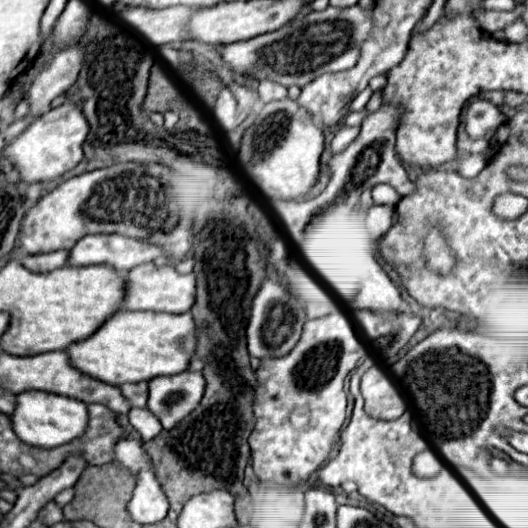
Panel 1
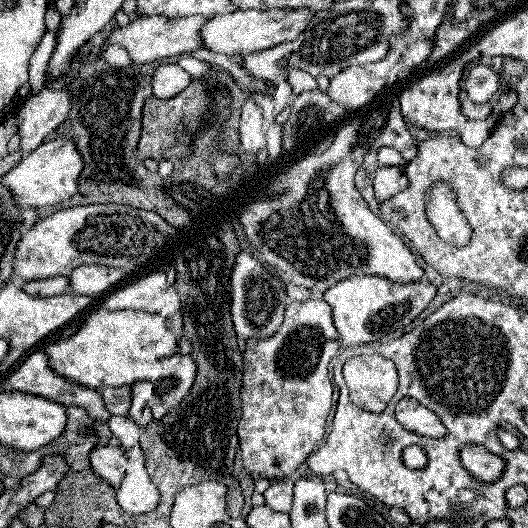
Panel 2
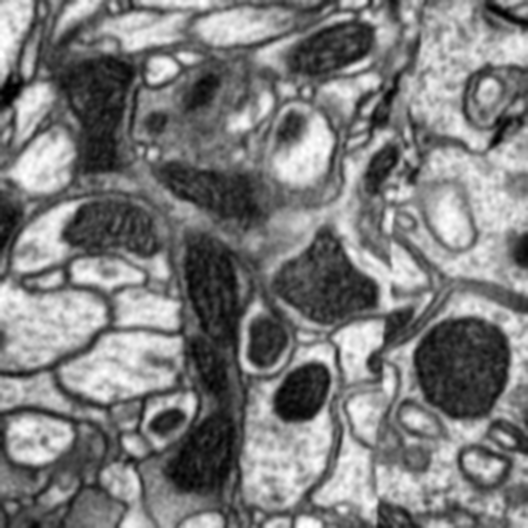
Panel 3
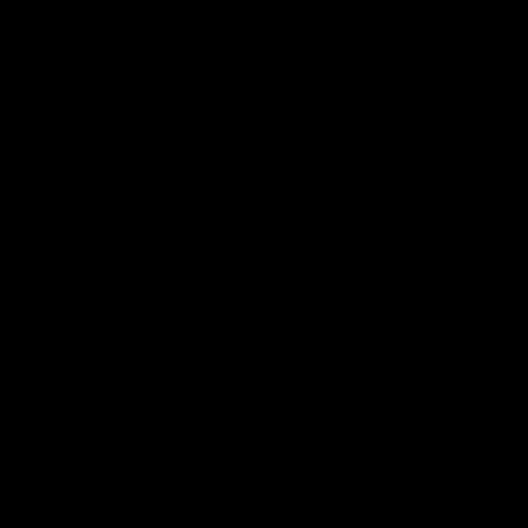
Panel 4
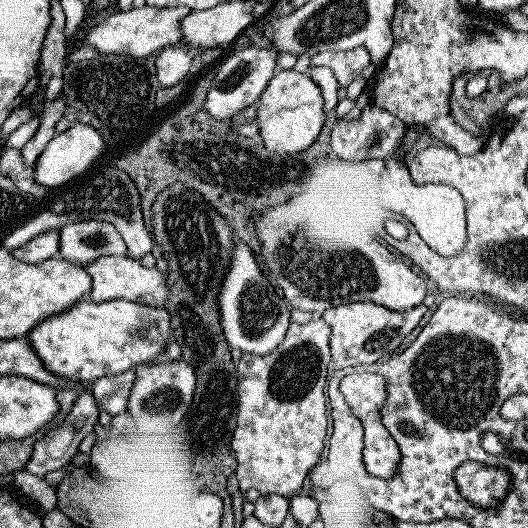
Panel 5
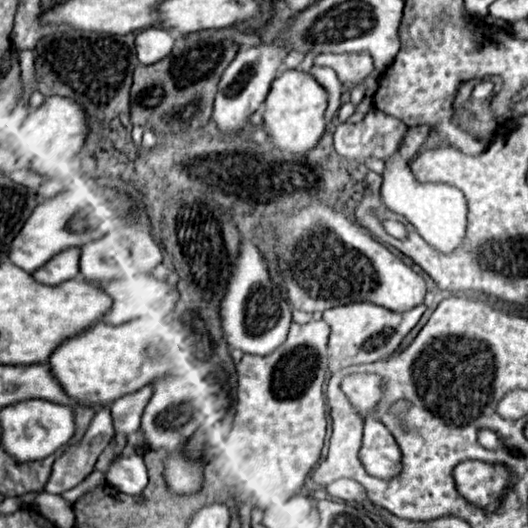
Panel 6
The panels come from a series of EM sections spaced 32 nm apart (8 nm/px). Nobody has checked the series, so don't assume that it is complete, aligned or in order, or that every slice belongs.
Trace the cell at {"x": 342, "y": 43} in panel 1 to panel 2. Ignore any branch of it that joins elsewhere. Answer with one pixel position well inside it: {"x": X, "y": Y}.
{"x": 358, "y": 31}

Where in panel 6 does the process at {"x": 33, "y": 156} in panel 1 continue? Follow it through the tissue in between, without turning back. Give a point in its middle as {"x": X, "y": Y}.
{"x": 52, "y": 136}

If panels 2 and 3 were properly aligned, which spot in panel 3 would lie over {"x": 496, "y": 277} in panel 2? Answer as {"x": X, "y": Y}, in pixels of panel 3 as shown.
{"x": 496, "y": 278}

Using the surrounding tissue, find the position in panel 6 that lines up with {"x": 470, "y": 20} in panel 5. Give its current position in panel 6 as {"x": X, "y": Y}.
{"x": 480, "y": 28}

